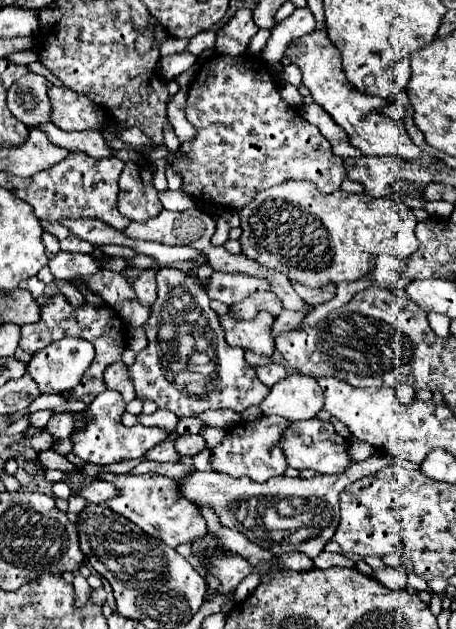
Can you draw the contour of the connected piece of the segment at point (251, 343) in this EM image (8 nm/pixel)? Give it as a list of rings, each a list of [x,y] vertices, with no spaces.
[[[227,312],[219,316],[219,322],[225,330],[229,346],[241,346],[245,350],[255,350],[267,356],[273,354],[275,344],[269,334],[273,316],[269,312],[259,312],[253,320],[237,320],[231,312]]]

